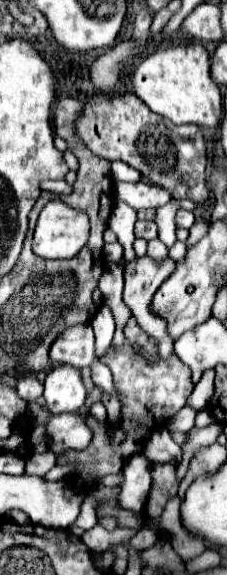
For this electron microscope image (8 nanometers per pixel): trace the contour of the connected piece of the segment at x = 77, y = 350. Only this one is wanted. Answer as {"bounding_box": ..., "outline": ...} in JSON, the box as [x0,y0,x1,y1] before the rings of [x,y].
{"bounding_box":[49,324,97,368],"outline":[[[89,324],[65,328],[51,344],[49,356],[57,364],[73,364],[75,368],[91,366],[97,360],[93,328]]]}

